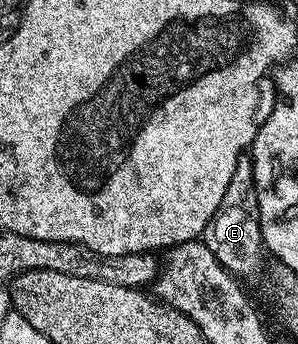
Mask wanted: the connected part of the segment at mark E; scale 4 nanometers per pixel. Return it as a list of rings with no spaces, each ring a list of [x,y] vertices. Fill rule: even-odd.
[[[246,151],[239,155],[239,163],[235,163],[231,183],[223,194],[223,203],[219,203],[219,211],[215,211],[211,223],[205,229],[203,240],[211,255],[215,255],[217,262],[234,277],[246,279],[245,277],[260,275],[261,264],[267,258],[267,250],[261,234],[259,195],[255,187],[252,152]]]

